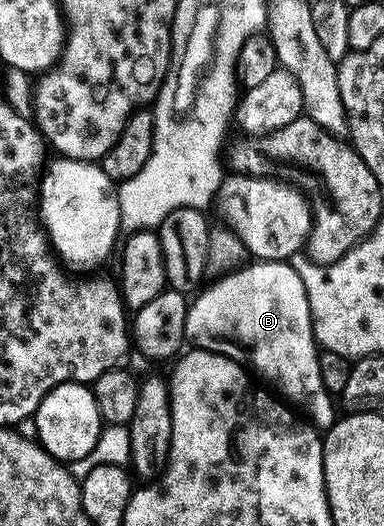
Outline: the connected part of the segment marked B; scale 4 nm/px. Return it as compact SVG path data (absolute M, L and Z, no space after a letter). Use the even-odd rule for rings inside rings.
M253 260L226 276L220 277L216 282L218 283L213 288L207 289L203 294L198 293L189 302L189 311L185 321L186 339L190 343L193 342L194 347L213 350L217 354L226 354L228 358L233 358L254 371L257 369L263 377L269 378L268 385L282 399L292 403L318 431L329 431L339 414L338 411L333 411L334 395L329 394L327 388L323 388L323 376L319 376L319 360L317 359L319 347L317 339L313 336L309 297L303 280L295 272L293 265L288 261Z

